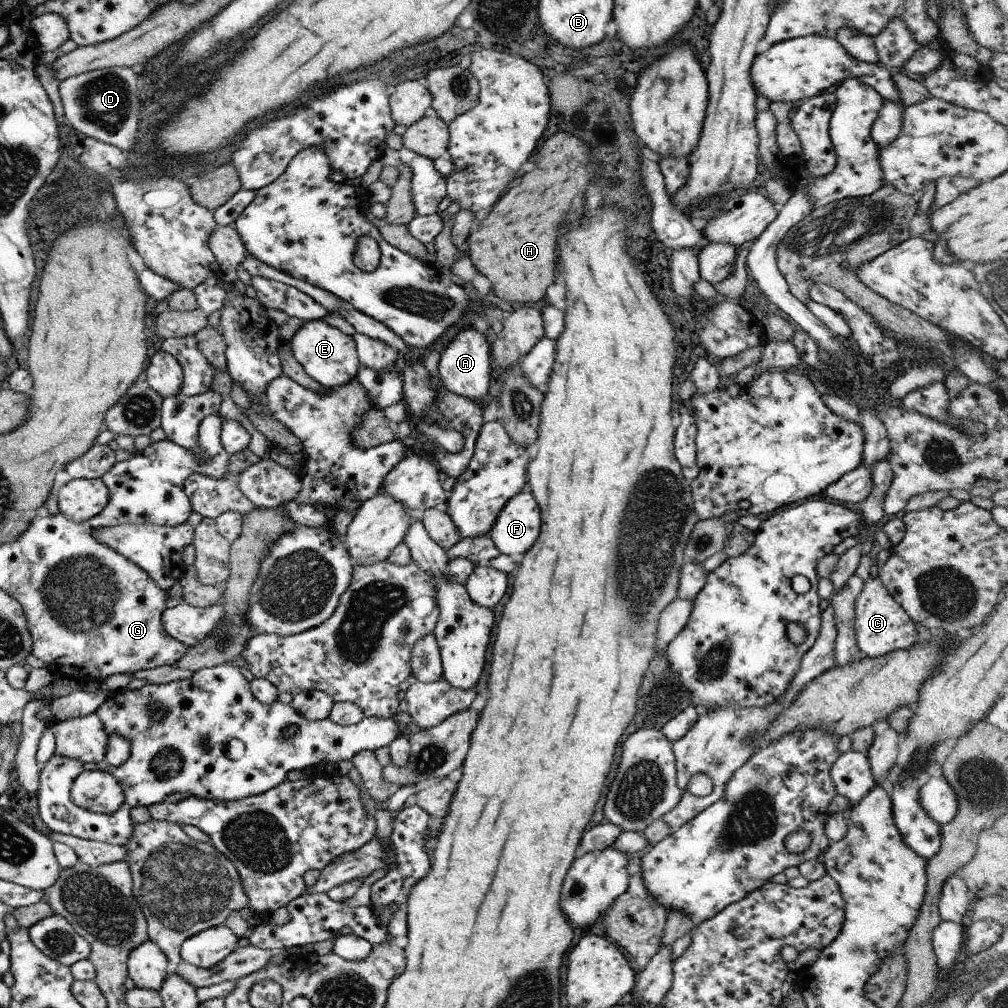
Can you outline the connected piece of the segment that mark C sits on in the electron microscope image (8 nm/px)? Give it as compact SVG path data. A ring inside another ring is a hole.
M870 576L866 582L863 582L862 592L856 598L854 612L854 630L862 655L878 658L896 650L908 650L918 640L915 622L892 598L878 576Z

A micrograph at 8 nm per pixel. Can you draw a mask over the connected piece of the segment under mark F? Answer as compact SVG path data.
M518 492L502 508L490 538L502 555L518 556L530 550L540 534L540 510L530 492Z

